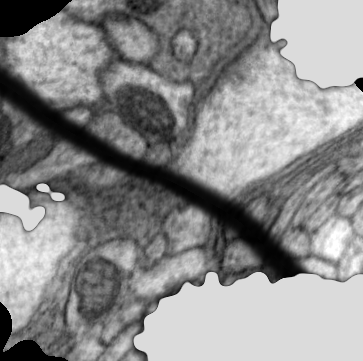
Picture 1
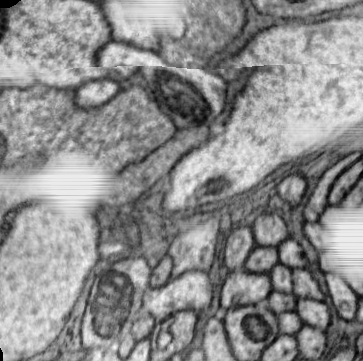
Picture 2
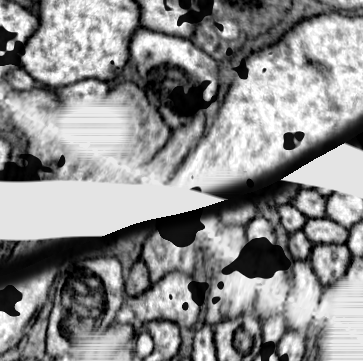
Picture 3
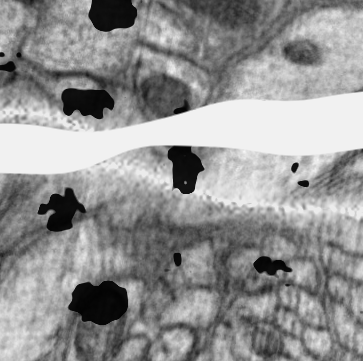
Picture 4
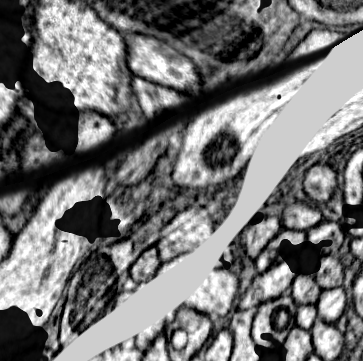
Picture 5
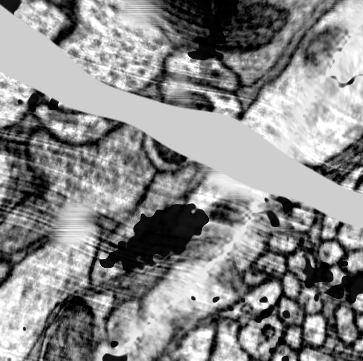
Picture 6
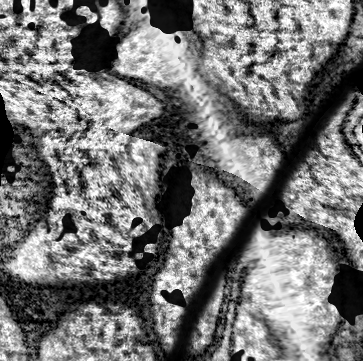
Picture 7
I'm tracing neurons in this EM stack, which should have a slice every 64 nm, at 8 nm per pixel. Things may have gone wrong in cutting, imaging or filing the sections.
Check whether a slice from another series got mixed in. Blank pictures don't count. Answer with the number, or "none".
7

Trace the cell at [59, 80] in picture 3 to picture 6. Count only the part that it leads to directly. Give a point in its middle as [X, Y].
[119, 49]

